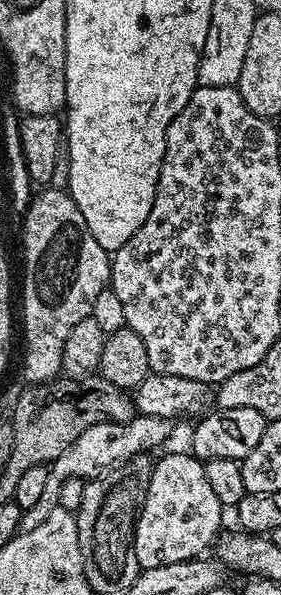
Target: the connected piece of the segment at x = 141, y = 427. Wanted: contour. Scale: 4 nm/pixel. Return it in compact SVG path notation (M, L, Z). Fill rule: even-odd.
M135 414L134 418L126 423L97 423L92 425L92 429L84 429L84 433L80 433L80 437L76 437L76 441L72 441L72 445L68 445L68 449L49 464L48 489L42 491L41 496L36 500L36 505L32 505L32 509L23 511L21 530L36 529L36 525L41 525L44 517L52 513L52 509L58 506L64 480L96 479L107 469L120 467L138 455L153 452L153 447L160 446L169 437L170 427L172 427L171 420Z

